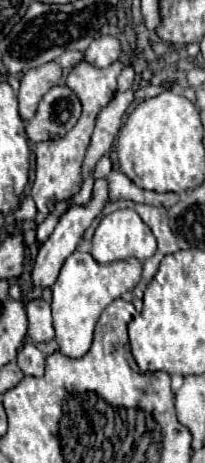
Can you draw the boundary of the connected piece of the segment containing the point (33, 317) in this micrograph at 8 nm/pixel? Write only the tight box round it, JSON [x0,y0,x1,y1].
[27,299,53,343]

